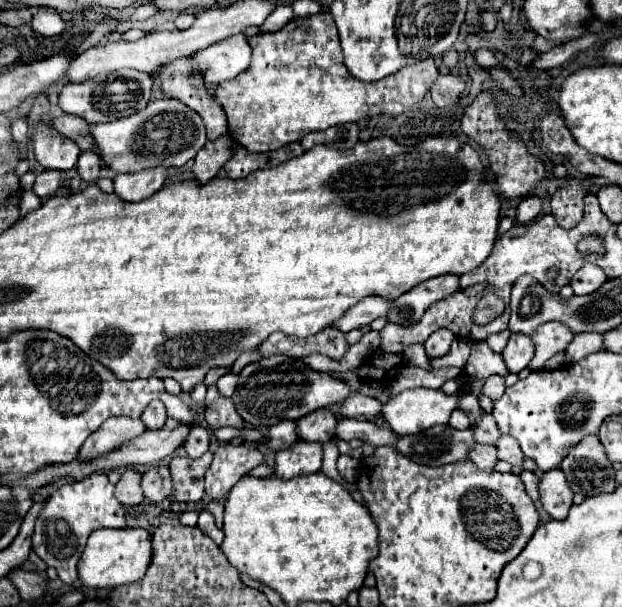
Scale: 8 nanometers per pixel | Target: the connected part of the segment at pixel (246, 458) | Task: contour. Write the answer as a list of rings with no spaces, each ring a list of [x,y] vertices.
[[[250,443],[220,445],[206,471],[206,495],[214,501],[224,499],[240,477],[262,463],[264,455]]]

